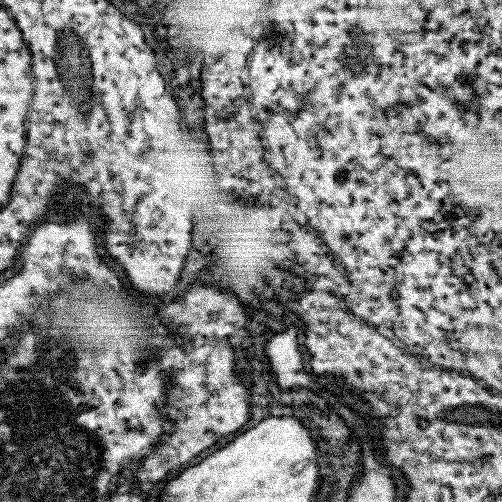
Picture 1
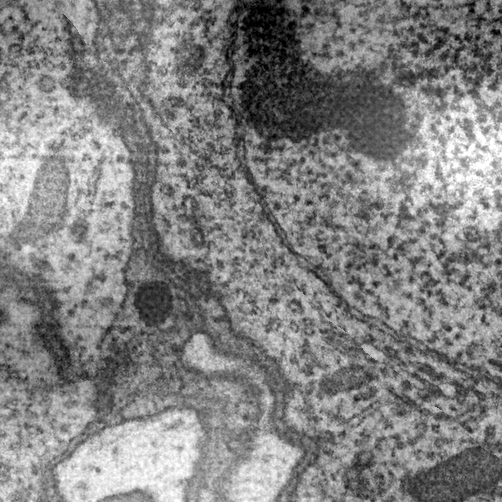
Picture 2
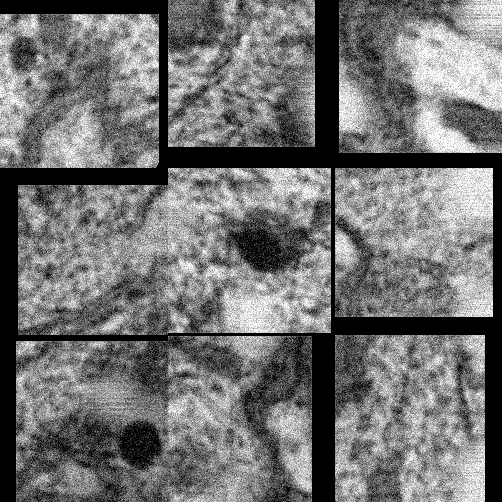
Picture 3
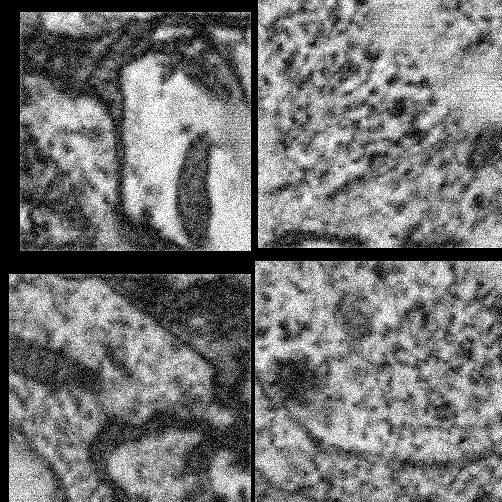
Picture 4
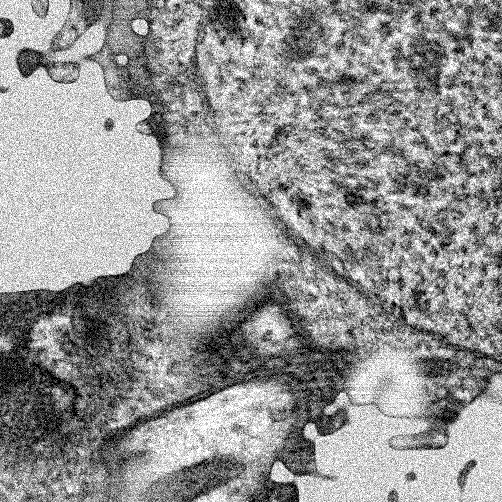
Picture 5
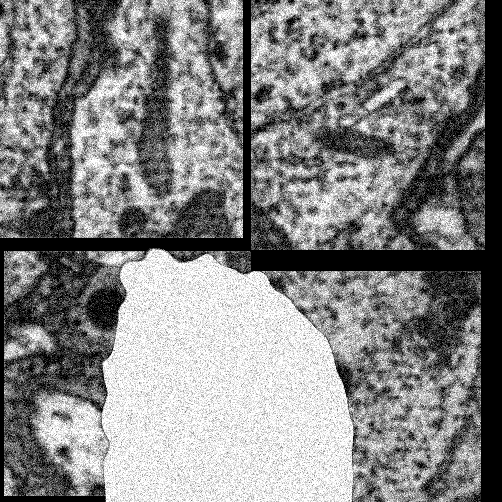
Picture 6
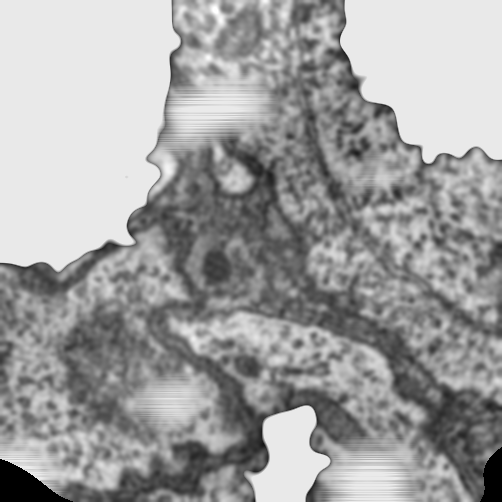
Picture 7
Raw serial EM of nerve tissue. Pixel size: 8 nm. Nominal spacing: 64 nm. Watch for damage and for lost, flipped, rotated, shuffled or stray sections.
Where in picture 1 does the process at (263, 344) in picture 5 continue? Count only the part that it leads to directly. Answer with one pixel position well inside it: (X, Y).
(284, 361)

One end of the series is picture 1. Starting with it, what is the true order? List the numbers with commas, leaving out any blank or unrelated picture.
1, 5, 4, 7, 6, 3, 2

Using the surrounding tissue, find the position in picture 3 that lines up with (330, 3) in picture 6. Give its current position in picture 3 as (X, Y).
(53, 238)

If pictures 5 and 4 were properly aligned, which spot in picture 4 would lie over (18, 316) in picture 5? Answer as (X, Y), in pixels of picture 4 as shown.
(198, 497)

